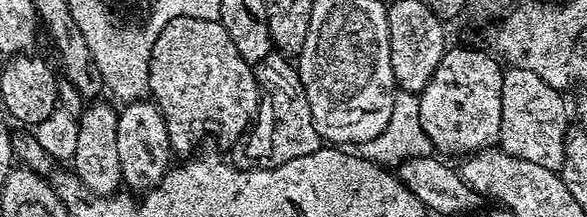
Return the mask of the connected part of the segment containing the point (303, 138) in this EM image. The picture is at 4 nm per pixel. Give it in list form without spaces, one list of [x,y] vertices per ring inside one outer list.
[[[279,52],[266,55],[255,63],[256,83],[260,86],[260,108],[256,121],[247,135],[248,158],[253,167],[272,170],[275,166],[310,156],[321,149],[322,139],[310,116],[310,100],[306,100],[304,85],[295,65]]]

